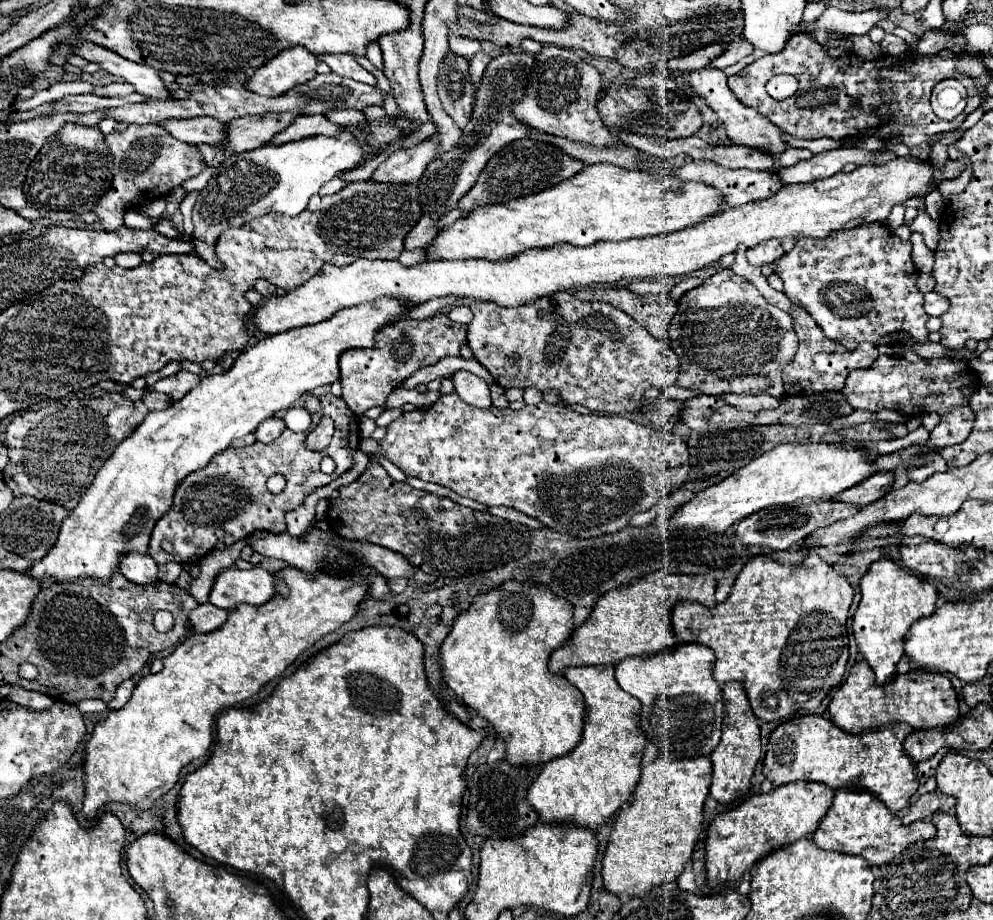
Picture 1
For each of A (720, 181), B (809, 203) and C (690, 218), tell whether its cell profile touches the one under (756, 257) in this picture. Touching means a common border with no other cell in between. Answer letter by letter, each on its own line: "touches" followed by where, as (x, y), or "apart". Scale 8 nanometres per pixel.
A: apart
B: touches (763, 241)
C: apart

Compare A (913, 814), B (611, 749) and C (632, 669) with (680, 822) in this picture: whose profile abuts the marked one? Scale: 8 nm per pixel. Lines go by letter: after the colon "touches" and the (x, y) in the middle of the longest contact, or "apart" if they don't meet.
A: apart
B: touches (633, 791)
C: touches (683, 757)

